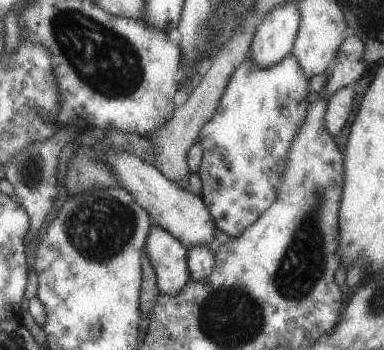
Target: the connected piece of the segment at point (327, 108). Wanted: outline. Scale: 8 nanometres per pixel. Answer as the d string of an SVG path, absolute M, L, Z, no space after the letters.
M347 85L327 96L324 106L324 127L332 137L339 134L339 128L343 128L349 118L353 106L353 94L351 85Z

